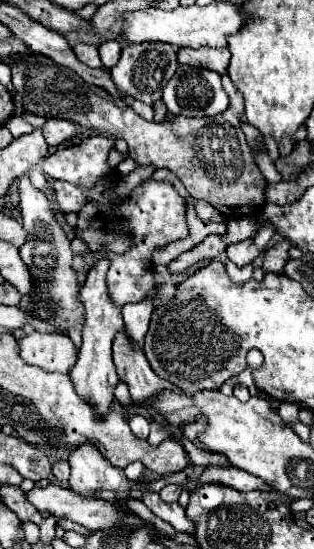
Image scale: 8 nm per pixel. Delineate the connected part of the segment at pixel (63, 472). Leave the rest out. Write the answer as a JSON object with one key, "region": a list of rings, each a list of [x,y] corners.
{"region":[[[57,462],[53,464],[53,476],[59,484],[67,484],[69,482],[69,464],[67,462]]]}

